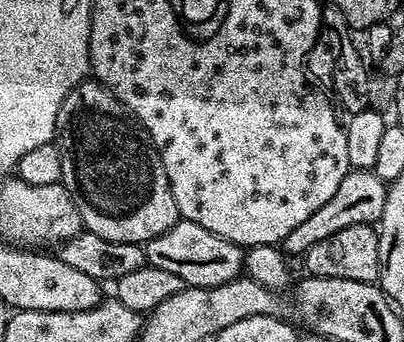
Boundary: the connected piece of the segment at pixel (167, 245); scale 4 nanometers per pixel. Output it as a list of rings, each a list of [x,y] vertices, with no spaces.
[[[178,218],[177,223],[167,233],[155,237],[144,244],[146,264],[155,269],[167,269],[175,273],[188,286],[214,287],[238,278],[243,271],[243,251],[215,233],[207,233],[203,225]]]

